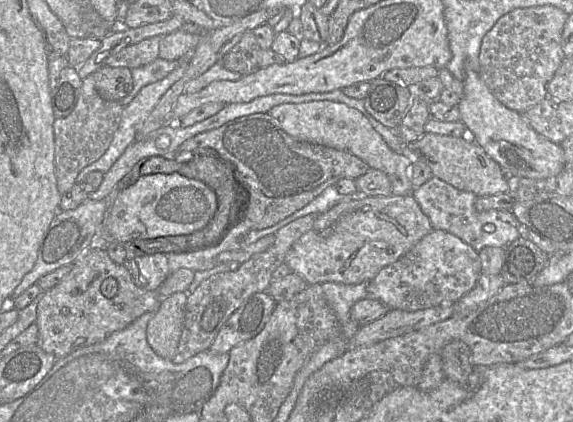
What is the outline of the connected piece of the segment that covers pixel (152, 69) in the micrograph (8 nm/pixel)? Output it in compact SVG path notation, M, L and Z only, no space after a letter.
M192 52L187 57L182 57L177 61L167 61L157 57L151 63L131 70L133 87L131 92L119 103L123 108L135 98L137 93L146 85L157 82L165 78L180 64L188 64L192 58Z

